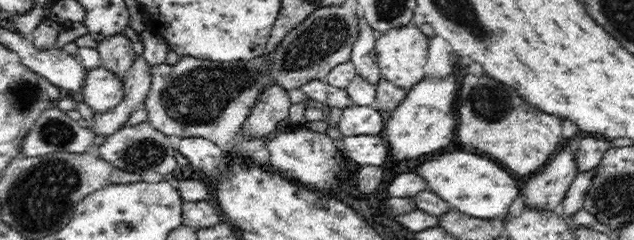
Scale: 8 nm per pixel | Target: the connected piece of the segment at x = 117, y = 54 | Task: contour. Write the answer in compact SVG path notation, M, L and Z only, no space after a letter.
M117 33L99 41L97 49L101 56L101 67L113 72L124 86L127 72L139 56L133 48L133 42L123 33Z

